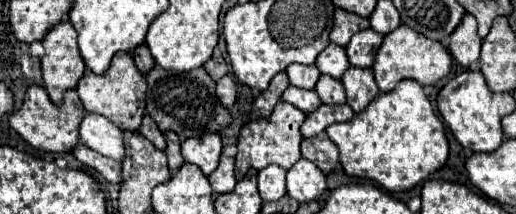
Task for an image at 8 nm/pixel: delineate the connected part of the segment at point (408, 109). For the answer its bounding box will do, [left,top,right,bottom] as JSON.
[325,80,449,192]

